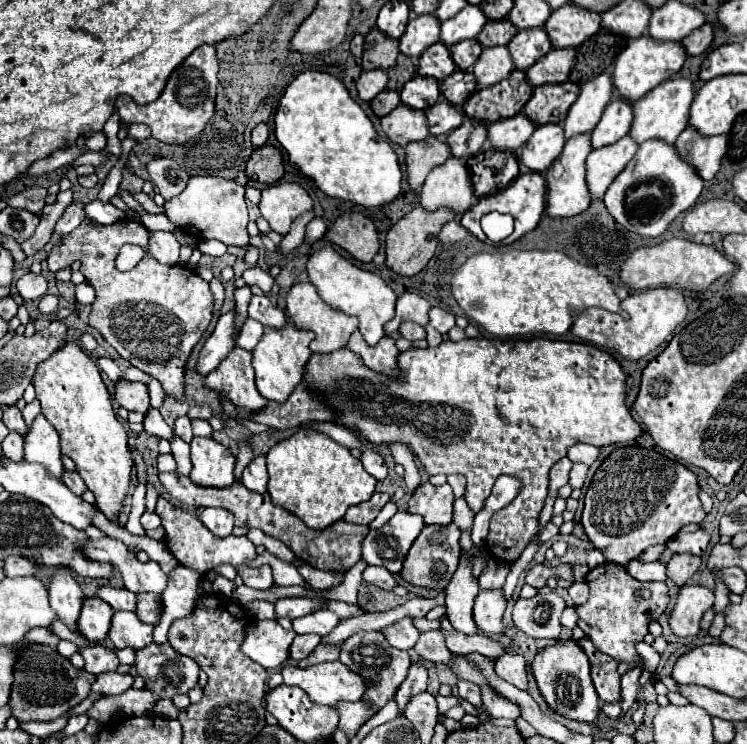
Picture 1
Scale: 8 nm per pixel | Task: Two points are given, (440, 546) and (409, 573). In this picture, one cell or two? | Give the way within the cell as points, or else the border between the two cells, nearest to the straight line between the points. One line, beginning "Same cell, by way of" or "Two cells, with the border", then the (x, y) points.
Same cell, by way of (432, 548)

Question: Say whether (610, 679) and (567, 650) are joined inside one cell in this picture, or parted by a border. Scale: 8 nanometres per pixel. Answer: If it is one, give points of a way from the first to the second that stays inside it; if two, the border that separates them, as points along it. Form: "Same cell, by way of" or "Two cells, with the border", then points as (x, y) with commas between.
Two cells, with the border (579, 642), (579, 645), (581, 645), (589, 658), (591, 679), (601, 703)

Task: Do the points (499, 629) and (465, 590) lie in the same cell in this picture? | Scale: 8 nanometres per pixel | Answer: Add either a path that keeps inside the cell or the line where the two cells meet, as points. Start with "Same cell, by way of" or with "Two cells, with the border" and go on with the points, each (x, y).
Two cells, with the border (479, 633), (477, 626), (473, 621), (472, 612), (474, 602), (476, 601), (477, 595), (480, 593), (480, 591)

